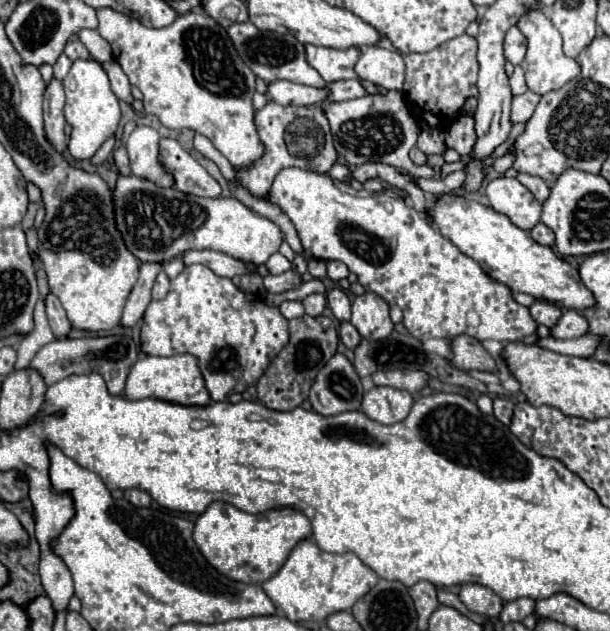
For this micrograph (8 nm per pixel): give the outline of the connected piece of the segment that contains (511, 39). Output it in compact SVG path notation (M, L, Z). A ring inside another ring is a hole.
M515 26L505 34L503 50L505 50L505 58L511 64L517 66L517 64L523 62L523 56L525 56L525 50L527 50L527 42L525 42L525 36Z

